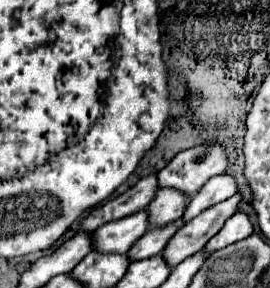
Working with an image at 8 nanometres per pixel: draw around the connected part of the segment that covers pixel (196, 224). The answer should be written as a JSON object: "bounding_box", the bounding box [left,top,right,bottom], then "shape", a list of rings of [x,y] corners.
{"bounding_box":[161,194,241,268],"shape":[[[235,194],[233,198],[229,198],[229,200],[225,200],[225,202],[217,204],[217,206],[201,212],[191,222],[185,222],[185,226],[181,226],[171,236],[171,240],[167,242],[165,250],[161,252],[163,258],[165,258],[165,262],[171,268],[175,268],[185,258],[197,254],[199,250],[203,250],[203,246],[207,244],[207,240],[211,240],[223,228],[223,222],[233,212],[237,212],[239,200],[241,200],[241,196]]]}

